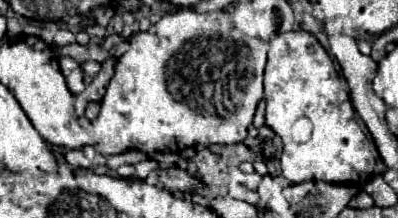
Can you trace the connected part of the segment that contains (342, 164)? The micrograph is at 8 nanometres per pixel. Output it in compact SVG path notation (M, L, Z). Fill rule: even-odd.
M308 31L278 33L268 41L268 63L264 71L264 123L282 143L280 169L290 183L326 181L360 187L368 181L374 167L370 145L356 121L342 121L338 109L340 77L326 49ZM298 117L308 117L314 123L314 133L308 143L294 143L290 127Z

